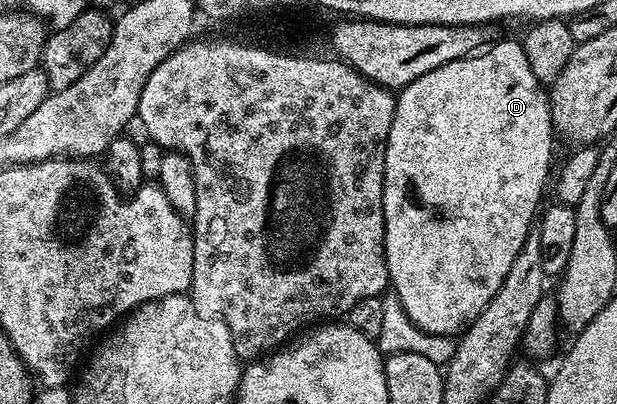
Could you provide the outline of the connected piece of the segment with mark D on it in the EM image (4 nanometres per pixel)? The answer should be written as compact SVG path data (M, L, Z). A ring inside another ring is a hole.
M504 39L490 47L418 77L418 81L406 85L395 96L396 112L384 154L384 260L388 266L388 282L402 309L414 325L428 334L455 336L468 328L486 305L490 305L506 273L510 273L510 265L514 265L514 257L518 257L528 232L537 222L542 207L540 198L544 195L544 186L550 183L548 169L552 165L554 128L549 96L534 73L530 73L530 61L526 61L524 48L517 40L515 43L512 39Z

